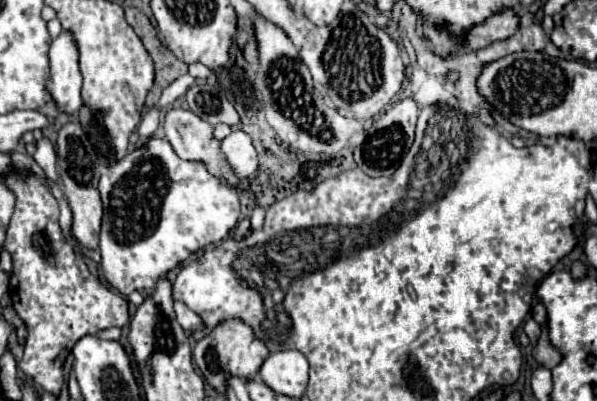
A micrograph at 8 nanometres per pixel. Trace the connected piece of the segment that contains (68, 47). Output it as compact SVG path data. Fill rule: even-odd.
M62 30L62 34L50 44L50 82L48 90L58 104L60 110L74 114L82 106L80 88L82 74L78 66L78 46L74 34L70 30Z

